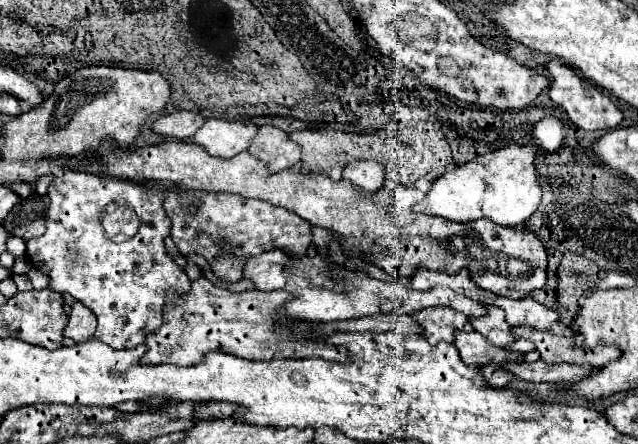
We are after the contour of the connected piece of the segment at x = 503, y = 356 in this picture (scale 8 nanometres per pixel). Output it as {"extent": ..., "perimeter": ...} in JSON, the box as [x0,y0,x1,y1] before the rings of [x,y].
{"extent":[453,330,523,366],"perimeter":[[[457,330],[453,344],[459,350],[461,360],[465,364],[473,364],[473,366],[523,360],[523,352],[511,352],[511,350],[503,350],[497,346],[489,346],[489,342],[485,342],[485,338],[481,338],[481,334],[477,334],[477,332]]]}

